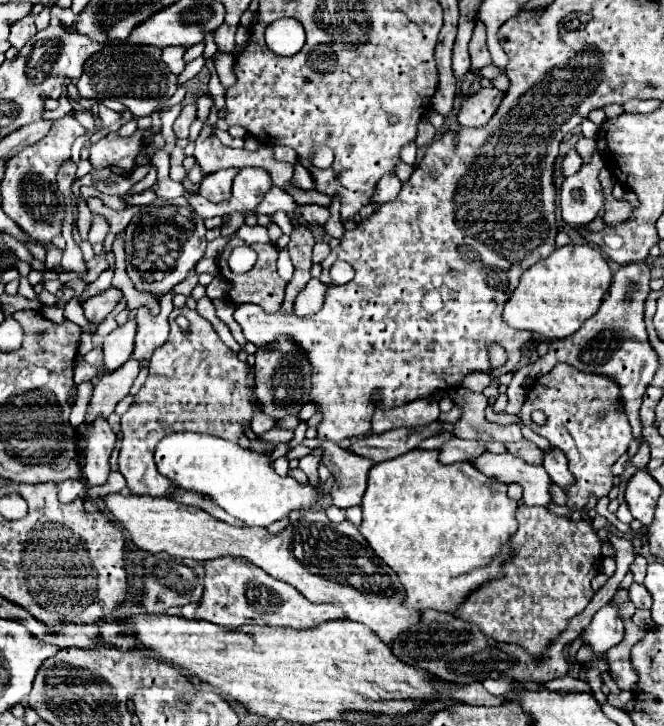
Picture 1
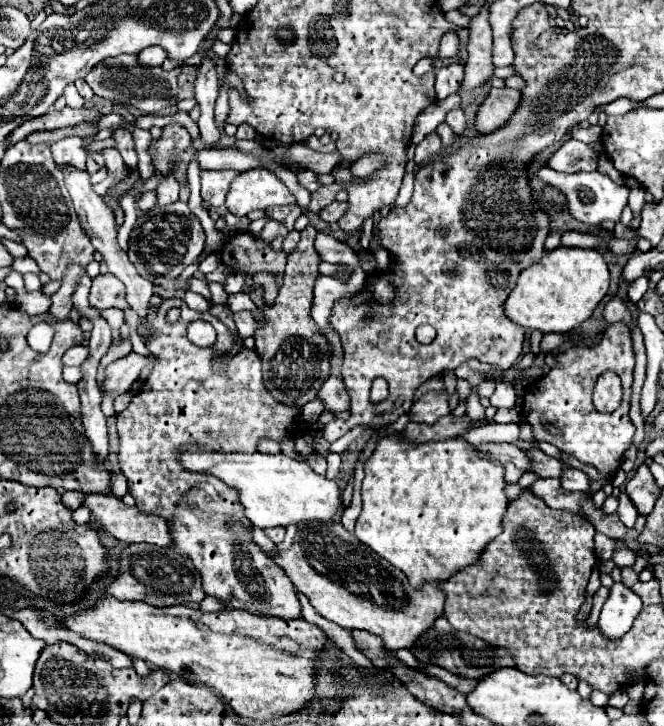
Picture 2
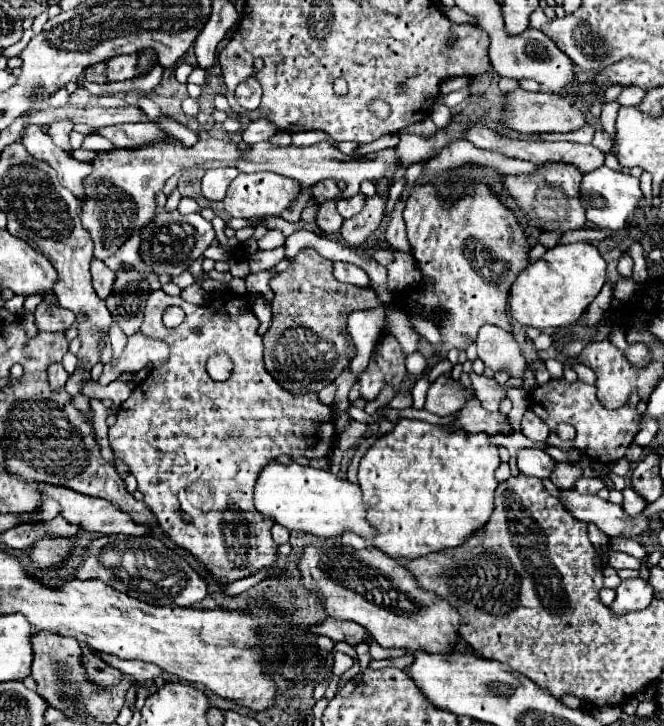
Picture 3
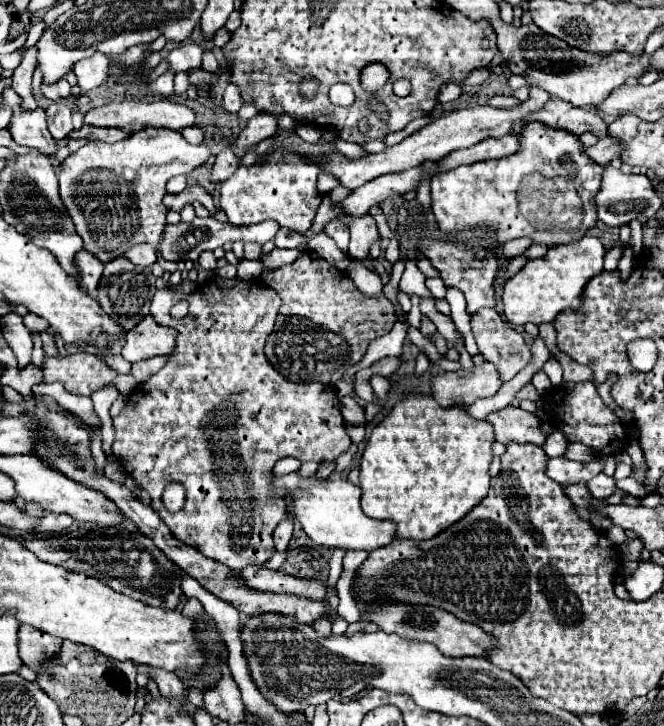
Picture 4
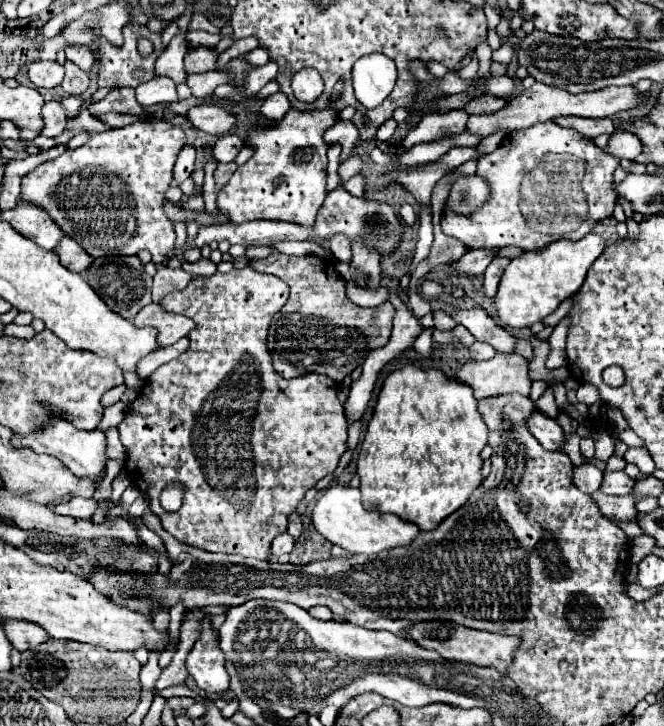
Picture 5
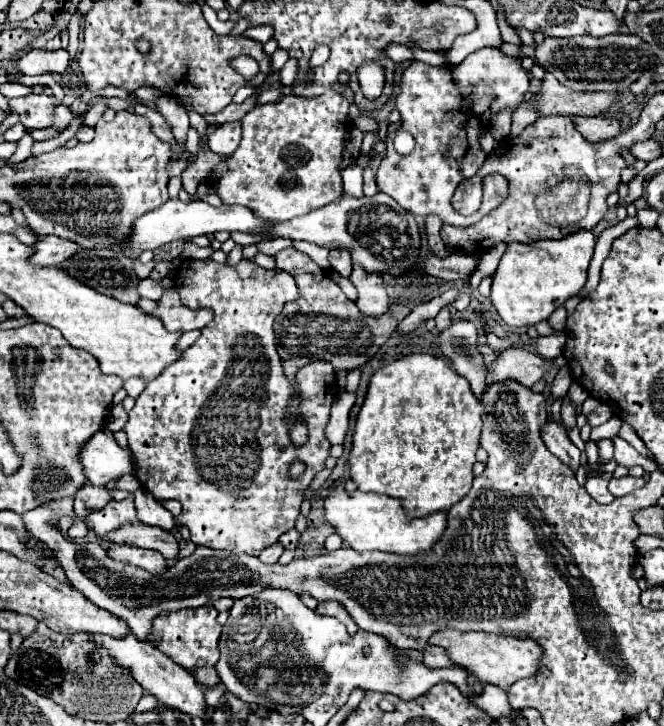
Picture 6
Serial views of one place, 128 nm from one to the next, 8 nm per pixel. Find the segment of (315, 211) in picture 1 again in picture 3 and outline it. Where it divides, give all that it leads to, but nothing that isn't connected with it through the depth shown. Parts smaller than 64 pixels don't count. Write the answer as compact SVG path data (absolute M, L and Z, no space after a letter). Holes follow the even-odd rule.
M358 192L352 198L340 198L336 206L338 206L338 212L342 218L352 218L364 208L364 204L366 204L366 196L362 192Z

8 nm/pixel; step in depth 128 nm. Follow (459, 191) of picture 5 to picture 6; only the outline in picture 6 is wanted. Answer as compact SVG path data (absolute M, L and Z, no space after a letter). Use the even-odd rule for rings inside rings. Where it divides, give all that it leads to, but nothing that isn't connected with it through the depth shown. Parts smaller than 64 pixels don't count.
M482 48L478 52L472 52L470 56L464 58L464 62L460 62L458 66L430 66L424 62L410 62L404 70L402 70L402 78L400 78L400 92L396 96L396 108L400 112L402 124L400 130L406 130L414 136L416 140L416 148L412 154L408 156L400 156L394 150L394 136L388 134L386 136L386 156L382 158L378 170L376 170L376 182L378 182L378 190L392 196L402 208L410 210L416 216L438 216L444 224L452 224L452 226L468 226L474 224L476 220L480 220L484 215L489 214L498 208L500 202L506 200L508 196L508 182L500 176L500 174L488 174L482 180L484 186L484 198L478 212L474 216L460 216L450 200L452 194L456 190L456 186L468 178L474 176L486 158L486 152L480 146L480 136L484 132L488 132L492 128L492 120L494 116L498 116L504 110L514 112L522 102L524 102L524 94L528 92L530 86L530 78L528 72L522 68L520 58L514 56L506 56L502 54L500 48Z

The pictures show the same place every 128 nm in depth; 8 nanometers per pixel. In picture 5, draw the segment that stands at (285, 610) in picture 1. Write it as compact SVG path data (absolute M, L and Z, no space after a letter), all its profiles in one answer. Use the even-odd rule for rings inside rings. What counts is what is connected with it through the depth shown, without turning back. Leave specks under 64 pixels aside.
M246 266L246 268L240 268L240 270L234 268L228 274L216 272L212 276L194 276L184 290L170 292L162 298L162 306L168 312L178 312L178 314L184 314L184 316L192 316L192 320L196 322L196 330L192 330L188 334L190 346L184 354L180 354L172 362L162 364L160 368L156 368L150 374L148 382L140 390L138 398L132 402L132 412L130 412L130 406L128 406L126 418L120 422L118 432L120 432L122 444L128 448L128 458L126 458L126 466L124 466L126 476L130 478L130 482L140 492L144 492L148 496L150 510L162 520L162 526L176 540L180 540L188 546L202 548L202 550L208 550L208 552L242 554L242 556L250 556L250 558L258 558L258 560L268 560L272 540L288 528L288 516L298 508L304 494L312 486L316 486L316 482L320 478L324 478L326 474L332 474L332 470L338 464L338 458L346 450L346 422L344 422L342 404L336 396L338 384L334 380L330 380L330 376L320 376L320 374L306 374L306 376L300 376L300 378L286 380L278 372L274 372L272 354L268 352L266 338L268 338L268 328L270 328L272 316L286 304L286 300L288 300L288 284L284 284L284 280L280 280L278 276L264 276L262 272L254 272L252 266ZM174 482L182 484L184 490L186 490L184 492L184 502L182 502L180 510L166 512L160 504L160 494L166 486L170 486Z

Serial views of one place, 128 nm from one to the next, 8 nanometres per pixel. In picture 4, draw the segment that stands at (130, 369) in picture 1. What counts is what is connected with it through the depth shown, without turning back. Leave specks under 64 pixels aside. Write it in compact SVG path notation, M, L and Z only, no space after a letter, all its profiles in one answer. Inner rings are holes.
M148 314L140 324L136 324L136 328L132 328L126 334L122 356L128 362L138 362L144 358L170 354L174 344L176 344L176 330L156 324L152 320L152 314Z

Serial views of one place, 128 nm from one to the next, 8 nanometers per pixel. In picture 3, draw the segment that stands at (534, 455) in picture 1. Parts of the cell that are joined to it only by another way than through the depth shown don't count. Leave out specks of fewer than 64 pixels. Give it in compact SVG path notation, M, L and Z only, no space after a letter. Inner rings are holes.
M584 456L580 462L574 462L574 464L564 464L560 462L556 466L556 470L552 472L550 480L560 488L560 490L574 490L574 484L576 480L582 476L584 468L588 468L592 462Z

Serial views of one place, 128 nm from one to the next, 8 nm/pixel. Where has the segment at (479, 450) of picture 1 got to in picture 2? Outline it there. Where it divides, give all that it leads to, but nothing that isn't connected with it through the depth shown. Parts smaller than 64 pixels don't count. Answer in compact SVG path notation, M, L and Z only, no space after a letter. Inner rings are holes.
M484 444L484 446L478 446L480 452L490 452L500 464L506 464L506 462L512 462L516 468L520 468L522 472L532 472L532 460L530 456L518 448L516 444Z

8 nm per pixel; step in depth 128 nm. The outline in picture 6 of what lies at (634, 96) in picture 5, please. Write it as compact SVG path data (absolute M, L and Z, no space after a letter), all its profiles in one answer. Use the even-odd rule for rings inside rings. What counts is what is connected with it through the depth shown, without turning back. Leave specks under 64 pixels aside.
M552 74L542 80L538 98L540 114L564 114L564 116L600 116L614 102L614 92L574 92L562 86Z

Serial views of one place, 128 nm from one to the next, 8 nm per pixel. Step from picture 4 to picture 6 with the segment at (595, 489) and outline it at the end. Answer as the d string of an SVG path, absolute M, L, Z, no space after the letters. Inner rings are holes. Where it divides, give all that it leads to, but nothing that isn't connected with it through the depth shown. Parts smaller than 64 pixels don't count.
M626 476L626 478L612 478L610 484L608 484L608 490L614 494L614 496L626 496L630 492L634 492L636 488L642 488L646 482L642 478L632 478L632 476Z

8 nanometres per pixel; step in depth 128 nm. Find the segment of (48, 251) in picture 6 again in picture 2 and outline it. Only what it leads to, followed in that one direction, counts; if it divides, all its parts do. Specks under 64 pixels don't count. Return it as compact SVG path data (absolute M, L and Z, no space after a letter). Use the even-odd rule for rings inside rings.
M98 274L92 282L92 290L90 290L90 304L96 306L98 310L106 310L106 308L128 308L126 302L126 288L120 280L116 280L116 276L112 274Z

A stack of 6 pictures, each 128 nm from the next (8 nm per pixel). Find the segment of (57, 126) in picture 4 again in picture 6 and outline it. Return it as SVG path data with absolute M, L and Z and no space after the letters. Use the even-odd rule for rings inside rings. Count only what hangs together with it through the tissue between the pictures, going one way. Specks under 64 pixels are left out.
M28 94L22 98L8 98L12 112L20 114L20 122L28 128L48 128L52 126L52 108L54 102L46 94Z

